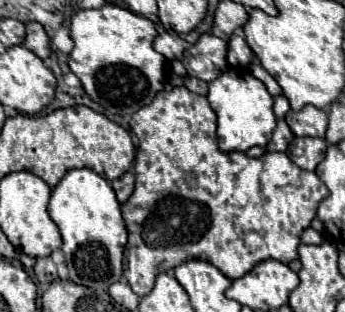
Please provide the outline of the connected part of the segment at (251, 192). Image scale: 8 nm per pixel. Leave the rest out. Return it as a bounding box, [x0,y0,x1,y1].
[121,86,329,296]

